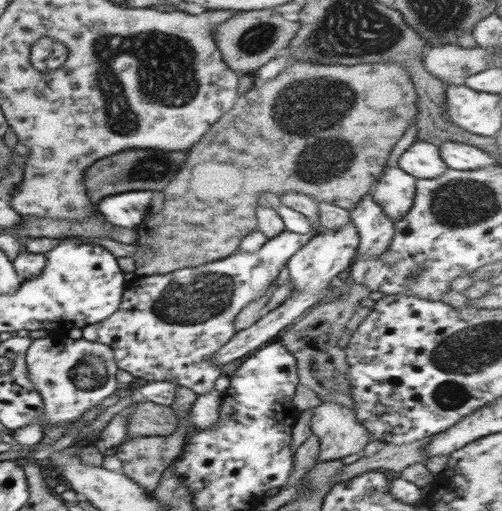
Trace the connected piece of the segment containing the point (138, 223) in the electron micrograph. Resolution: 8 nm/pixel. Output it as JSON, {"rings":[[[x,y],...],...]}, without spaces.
{"rings":[[[126,192],[104,198],[98,204],[98,212],[114,226],[137,229],[143,225],[143,218],[148,214],[152,192]]]}

